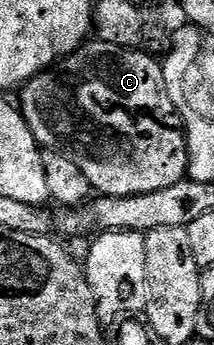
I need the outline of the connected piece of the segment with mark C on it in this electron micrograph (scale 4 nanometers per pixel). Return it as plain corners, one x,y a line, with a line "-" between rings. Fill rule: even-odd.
95,38
89,39
81,44
79,48
74,49
70,55
59,61
58,66
53,67
51,70
42,71
33,80
28,81
27,84
23,85
20,94
20,100
18,99
19,107
23,111
26,122
31,126
37,142
41,146
63,146
67,149
76,163
79,164
82,174
86,174
86,178
97,193
105,196
150,194
154,190
166,190
168,183
173,184
185,179
188,175
188,137
184,134
180,111
176,109
168,93
161,61
159,59
156,61
154,57
147,56
144,50
114,46
110,42
102,42

